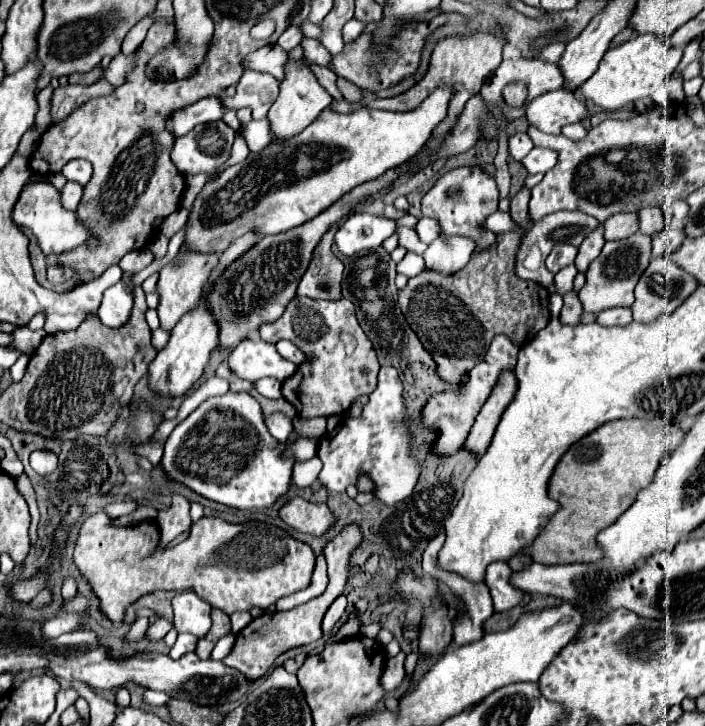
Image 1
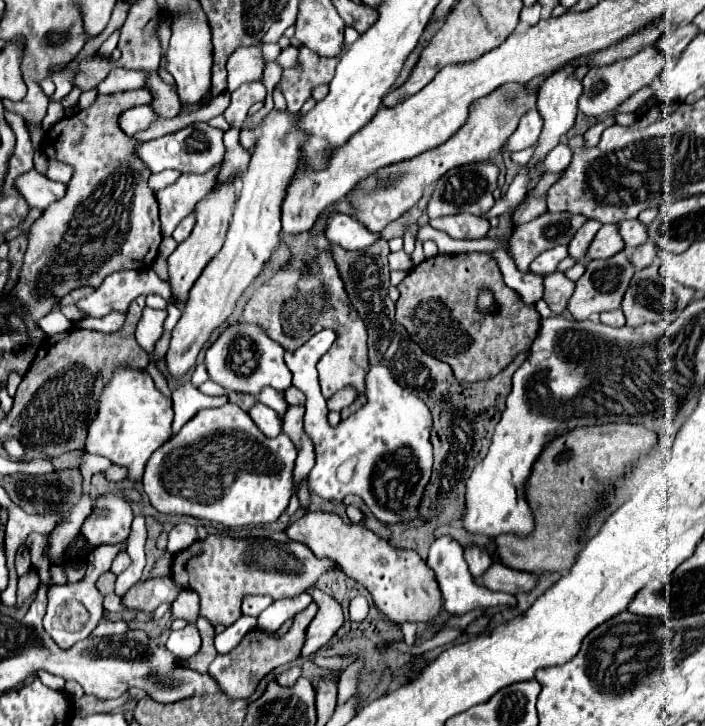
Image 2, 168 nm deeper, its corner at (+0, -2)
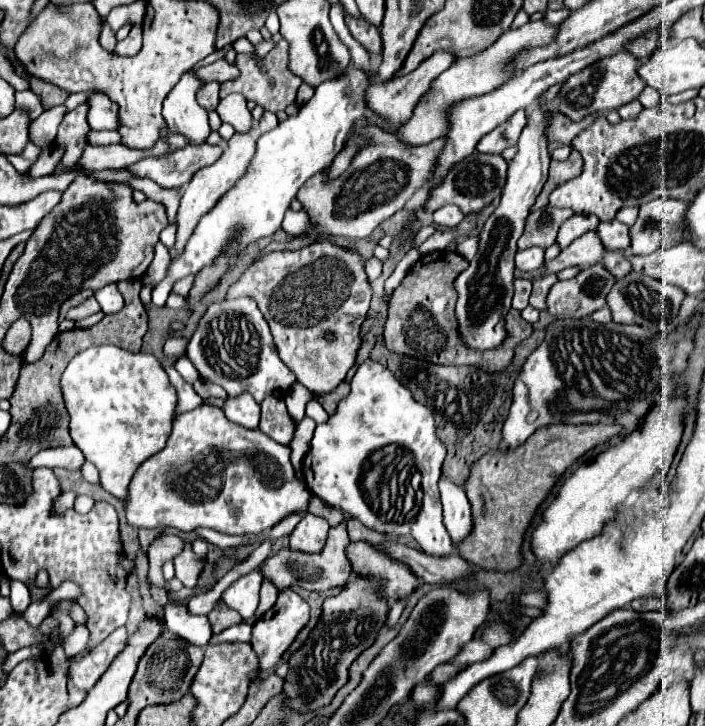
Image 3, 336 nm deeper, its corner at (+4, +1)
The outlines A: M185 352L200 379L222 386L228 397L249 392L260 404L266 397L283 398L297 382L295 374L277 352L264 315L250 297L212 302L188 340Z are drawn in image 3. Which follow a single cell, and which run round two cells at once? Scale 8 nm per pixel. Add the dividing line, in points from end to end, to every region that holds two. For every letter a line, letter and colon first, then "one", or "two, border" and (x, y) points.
A: one

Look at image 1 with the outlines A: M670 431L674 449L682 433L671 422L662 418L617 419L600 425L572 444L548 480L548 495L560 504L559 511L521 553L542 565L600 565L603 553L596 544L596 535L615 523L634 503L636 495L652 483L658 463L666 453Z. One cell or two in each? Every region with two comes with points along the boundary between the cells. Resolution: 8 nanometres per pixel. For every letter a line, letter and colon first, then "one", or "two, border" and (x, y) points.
A: one

